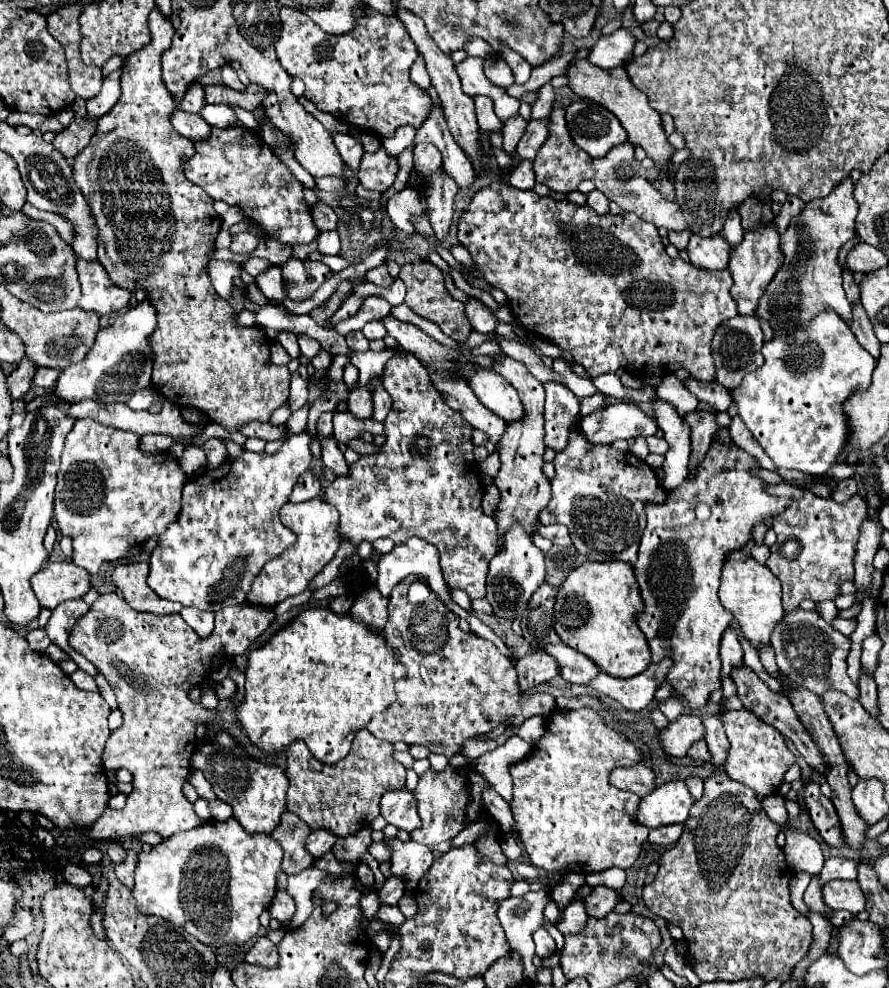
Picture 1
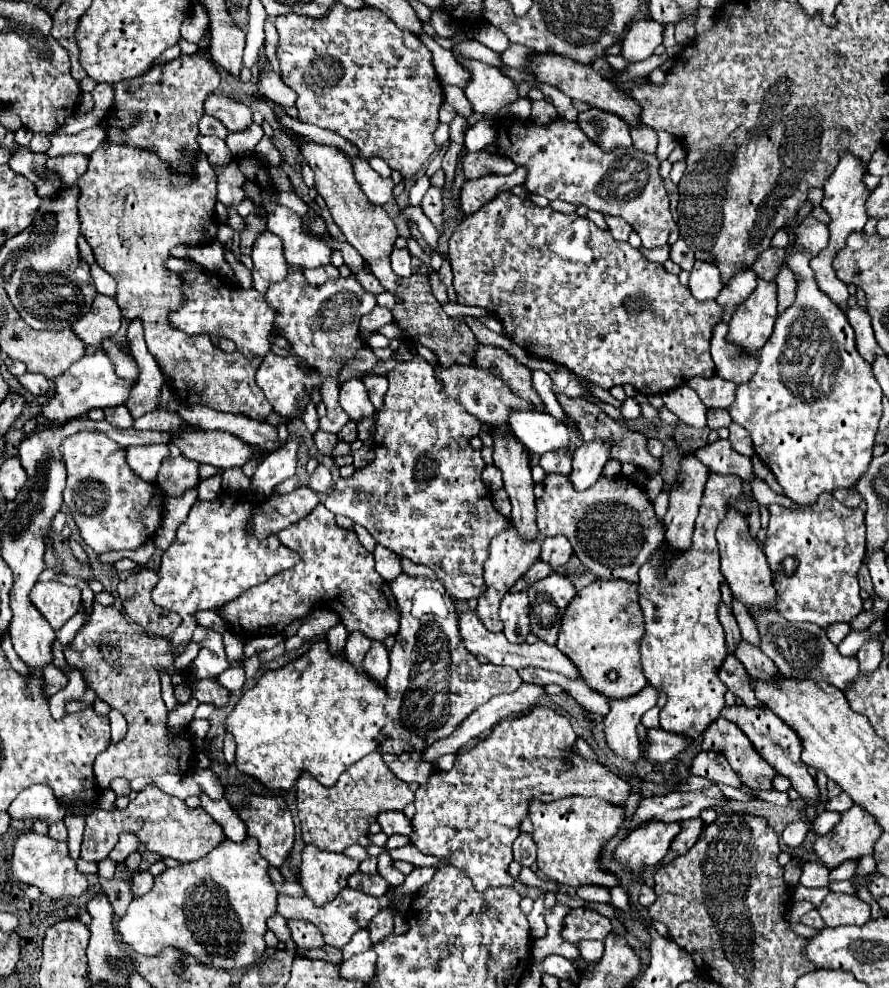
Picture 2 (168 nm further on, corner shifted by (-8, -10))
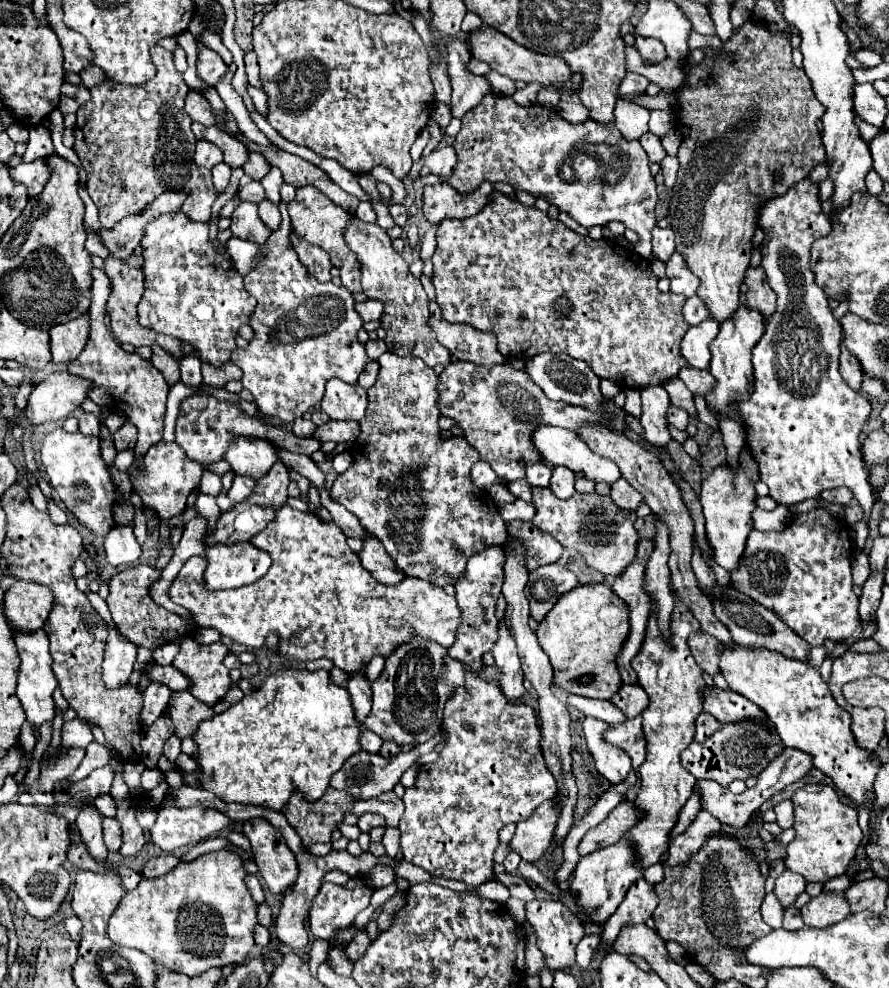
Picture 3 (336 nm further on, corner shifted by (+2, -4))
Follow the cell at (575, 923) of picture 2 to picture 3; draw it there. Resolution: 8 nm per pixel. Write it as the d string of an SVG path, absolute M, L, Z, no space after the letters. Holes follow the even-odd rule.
M533 900L525 904L525 918L537 934L537 948L545 956L549 970L569 970L575 966L575 946L583 938L583 924L561 900Z

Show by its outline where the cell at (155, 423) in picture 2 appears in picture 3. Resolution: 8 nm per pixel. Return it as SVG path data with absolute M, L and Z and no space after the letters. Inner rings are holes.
M125 422L113 434L113 442L115 442L117 452L121 452L121 450L133 450L135 448L135 440L137 440L137 428L131 428L131 422Z

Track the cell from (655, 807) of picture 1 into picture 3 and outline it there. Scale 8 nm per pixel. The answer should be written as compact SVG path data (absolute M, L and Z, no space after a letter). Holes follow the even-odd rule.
M621 838L617 844L601 848L577 862L577 868L575 868L571 884L569 884L569 894L577 900L577 906L581 908L581 914L585 916L583 918L585 936L601 934L603 924L623 902L629 886L643 876L643 872L635 864L635 860L637 860L637 856L635 856L631 842Z

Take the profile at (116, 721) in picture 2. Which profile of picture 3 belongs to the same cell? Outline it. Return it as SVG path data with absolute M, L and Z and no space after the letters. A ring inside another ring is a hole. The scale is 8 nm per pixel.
M93 741L86 747L86 754L77 770L61 783L75 783L83 780L89 774L97 769L108 765L110 760L109 751L97 742Z

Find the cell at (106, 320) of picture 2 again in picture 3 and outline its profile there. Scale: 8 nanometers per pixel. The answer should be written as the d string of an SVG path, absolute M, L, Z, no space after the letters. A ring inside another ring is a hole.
M89 314L79 316L77 320L71 320L67 324L53 326L49 330L49 344L51 344L51 362L71 362L75 360L83 344L87 344L87 330L89 330Z

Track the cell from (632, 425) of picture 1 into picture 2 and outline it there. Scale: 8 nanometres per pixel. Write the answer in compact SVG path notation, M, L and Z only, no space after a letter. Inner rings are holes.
M581 442L575 450L573 472L569 478L577 490L585 490L597 482L605 462L609 460L609 446L613 446L613 442Z

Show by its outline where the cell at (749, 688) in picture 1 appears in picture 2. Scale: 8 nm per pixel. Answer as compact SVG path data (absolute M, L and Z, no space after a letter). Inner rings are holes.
M727 656L723 666L721 666L721 672L719 672L719 678L729 686L729 690L741 698L741 702L749 708L763 708L765 704L761 704L755 696L755 690L753 690L753 676L745 670L745 666L741 666L741 662L737 662L735 656Z

